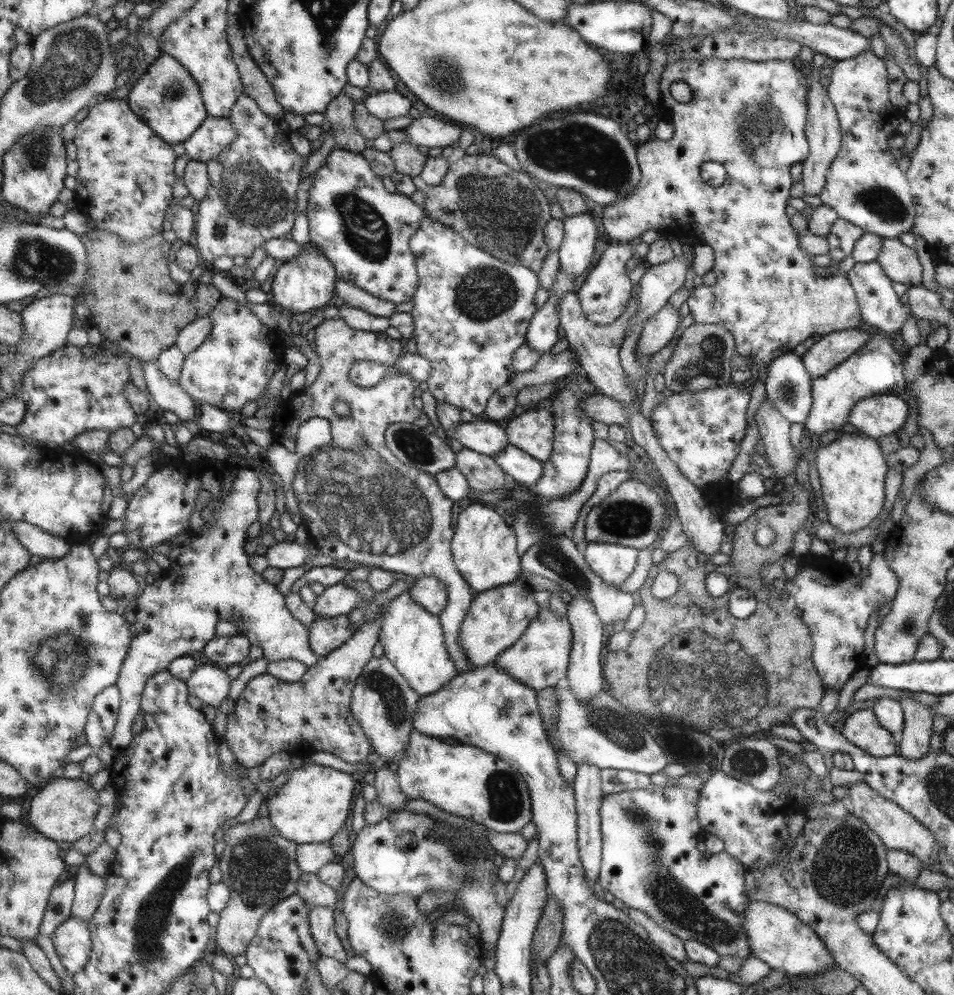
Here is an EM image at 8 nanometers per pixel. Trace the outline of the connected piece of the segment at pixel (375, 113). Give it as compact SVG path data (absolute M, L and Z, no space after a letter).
M395 90L369 95L363 104L371 116L381 121L407 116L412 108L411 102Z

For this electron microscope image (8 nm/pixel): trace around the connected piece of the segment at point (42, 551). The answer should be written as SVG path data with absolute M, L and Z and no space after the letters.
M4 520L5 524L11 524L11 528L18 534L19 540L32 554L48 558L61 559L67 556L72 549L72 544L63 537L55 536L40 529L39 526L25 520L14 522Z

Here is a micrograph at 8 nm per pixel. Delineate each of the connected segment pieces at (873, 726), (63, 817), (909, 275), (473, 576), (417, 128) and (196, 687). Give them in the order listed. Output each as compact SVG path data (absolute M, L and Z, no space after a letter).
M857 709L845 718L840 733L851 744L870 753L884 757L897 754L897 737L879 725L872 709Z
M61 776L48 783L30 802L28 820L32 828L42 832L51 840L74 843L95 830L96 818L102 807L100 793L90 783L79 778Z
M881 239L881 250L874 260L891 280L907 288L922 282L922 265L915 250L903 246L898 239Z
M471 503L459 513L450 552L456 568L471 590L481 593L515 582L515 578L520 576L515 539L514 531L507 528L505 520L495 510L491 510L491 505Z
M421 115L417 119L411 119L411 124L402 131L407 136L407 143L411 145L443 149L453 142L457 144L461 126Z
M205 663L186 681L190 694L199 698L203 704L220 707L231 692L231 678L216 664Z

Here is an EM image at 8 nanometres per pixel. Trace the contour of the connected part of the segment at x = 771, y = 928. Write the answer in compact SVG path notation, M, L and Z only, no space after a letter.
M750 900L744 910L743 924L746 928L750 954L762 960L770 969L785 972L792 977L825 972L834 966L834 960L826 945L810 925L803 924L786 909L759 900Z

